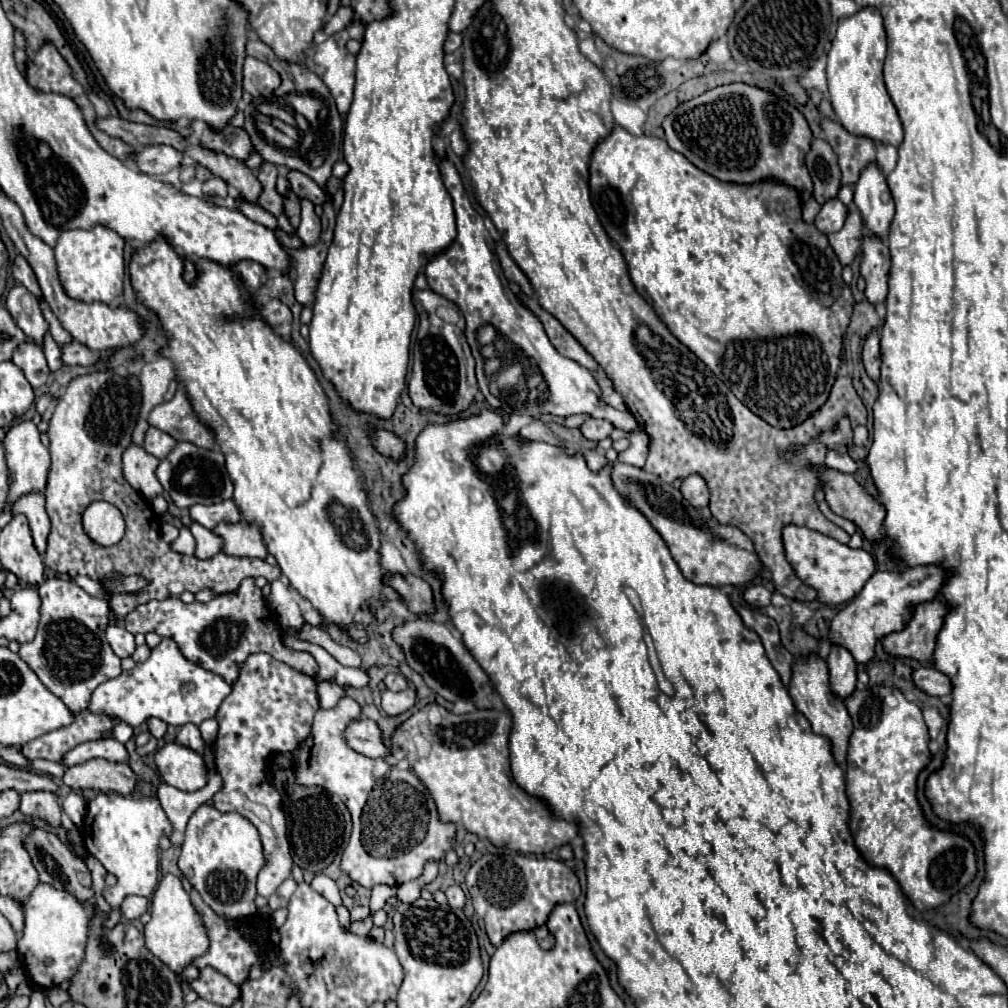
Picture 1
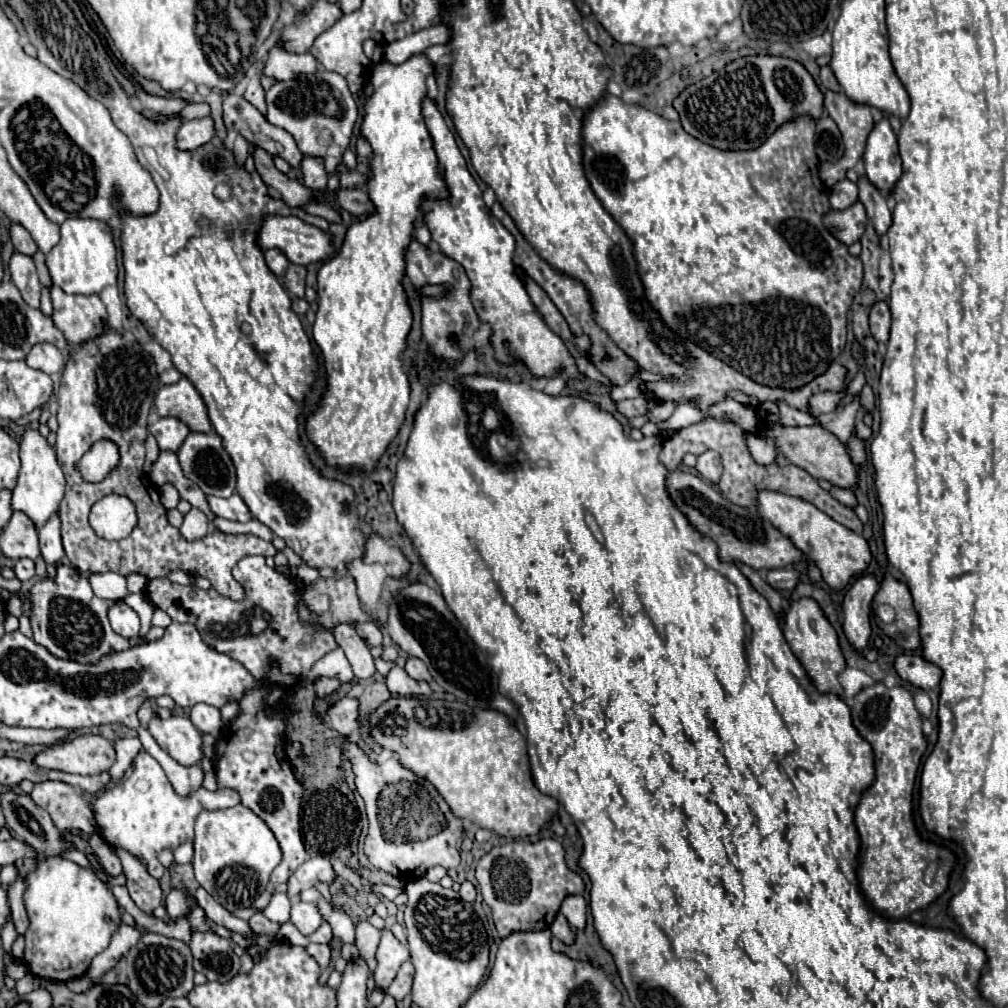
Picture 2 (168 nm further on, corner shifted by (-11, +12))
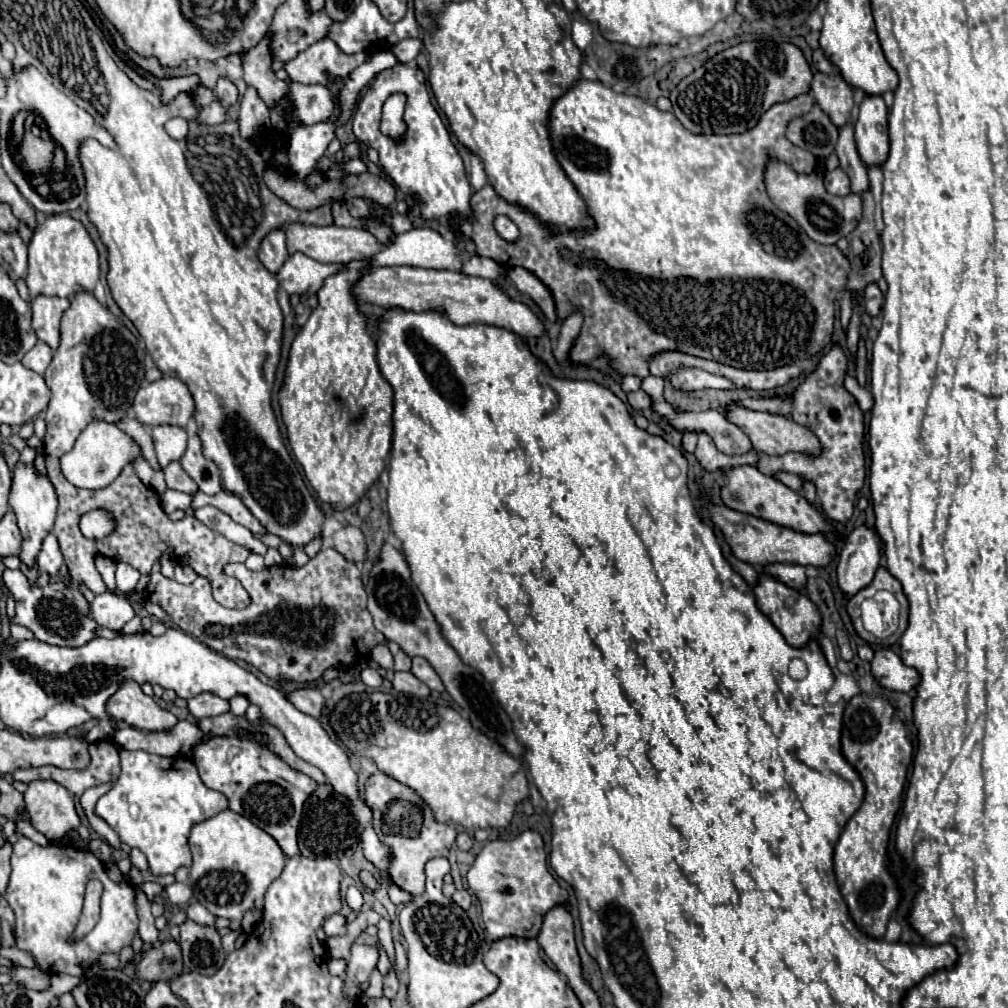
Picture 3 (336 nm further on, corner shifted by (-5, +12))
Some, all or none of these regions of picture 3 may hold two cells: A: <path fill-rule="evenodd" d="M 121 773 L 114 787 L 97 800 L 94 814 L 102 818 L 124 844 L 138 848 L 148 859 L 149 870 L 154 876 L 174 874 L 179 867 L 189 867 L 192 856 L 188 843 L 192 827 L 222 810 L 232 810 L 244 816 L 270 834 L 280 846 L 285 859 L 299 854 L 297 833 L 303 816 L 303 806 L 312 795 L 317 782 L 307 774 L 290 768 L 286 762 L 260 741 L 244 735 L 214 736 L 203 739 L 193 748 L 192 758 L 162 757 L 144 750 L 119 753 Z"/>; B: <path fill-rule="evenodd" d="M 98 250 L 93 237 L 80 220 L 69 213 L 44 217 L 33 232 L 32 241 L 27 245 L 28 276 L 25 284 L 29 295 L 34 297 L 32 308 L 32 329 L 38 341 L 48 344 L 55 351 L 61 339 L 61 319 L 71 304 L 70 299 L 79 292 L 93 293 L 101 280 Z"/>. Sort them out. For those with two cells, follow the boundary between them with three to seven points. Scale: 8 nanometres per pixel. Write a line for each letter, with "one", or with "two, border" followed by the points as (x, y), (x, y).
A: two, border (190, 759), (193, 761), (201, 781), (208, 787), (219, 791), (227, 799), (228, 808)
B: two, border (34, 297), (43, 294), (69, 299)

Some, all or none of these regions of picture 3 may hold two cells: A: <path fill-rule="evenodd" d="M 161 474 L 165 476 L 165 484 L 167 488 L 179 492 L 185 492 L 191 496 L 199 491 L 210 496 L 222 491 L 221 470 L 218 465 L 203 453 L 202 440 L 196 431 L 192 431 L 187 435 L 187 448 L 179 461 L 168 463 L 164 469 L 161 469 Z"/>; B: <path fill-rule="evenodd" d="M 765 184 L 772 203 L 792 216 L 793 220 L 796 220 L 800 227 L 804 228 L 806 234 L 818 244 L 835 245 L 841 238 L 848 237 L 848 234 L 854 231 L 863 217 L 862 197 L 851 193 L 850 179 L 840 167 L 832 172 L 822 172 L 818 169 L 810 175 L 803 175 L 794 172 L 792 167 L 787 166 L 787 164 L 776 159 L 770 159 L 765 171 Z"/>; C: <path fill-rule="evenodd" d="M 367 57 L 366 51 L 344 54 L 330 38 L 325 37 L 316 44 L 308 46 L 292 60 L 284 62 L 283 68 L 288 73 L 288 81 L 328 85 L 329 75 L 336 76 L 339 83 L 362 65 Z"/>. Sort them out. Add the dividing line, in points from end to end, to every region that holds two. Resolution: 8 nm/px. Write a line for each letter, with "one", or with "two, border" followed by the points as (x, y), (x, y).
A: two, border (179, 461), (183, 471), (196, 484), (199, 490)
B: two, border (822, 172), (823, 186), (830, 193), (833, 195), (851, 193)
C: one

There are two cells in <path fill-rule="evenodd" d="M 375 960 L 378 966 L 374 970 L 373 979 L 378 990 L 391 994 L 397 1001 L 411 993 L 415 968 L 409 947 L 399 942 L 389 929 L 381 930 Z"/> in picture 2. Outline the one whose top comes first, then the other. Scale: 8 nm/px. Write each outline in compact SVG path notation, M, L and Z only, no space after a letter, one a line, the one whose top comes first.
M381 930L381 940L375 952L375 960L378 962L373 979L378 990L387 990L390 983L396 978L400 965L411 959L409 947L402 944L394 937L391 930Z
M411 959L406 960L400 965L400 970L398 970L396 978L394 978L384 993L391 994L397 1001L403 1000L407 994L411 993L414 973L415 968Z

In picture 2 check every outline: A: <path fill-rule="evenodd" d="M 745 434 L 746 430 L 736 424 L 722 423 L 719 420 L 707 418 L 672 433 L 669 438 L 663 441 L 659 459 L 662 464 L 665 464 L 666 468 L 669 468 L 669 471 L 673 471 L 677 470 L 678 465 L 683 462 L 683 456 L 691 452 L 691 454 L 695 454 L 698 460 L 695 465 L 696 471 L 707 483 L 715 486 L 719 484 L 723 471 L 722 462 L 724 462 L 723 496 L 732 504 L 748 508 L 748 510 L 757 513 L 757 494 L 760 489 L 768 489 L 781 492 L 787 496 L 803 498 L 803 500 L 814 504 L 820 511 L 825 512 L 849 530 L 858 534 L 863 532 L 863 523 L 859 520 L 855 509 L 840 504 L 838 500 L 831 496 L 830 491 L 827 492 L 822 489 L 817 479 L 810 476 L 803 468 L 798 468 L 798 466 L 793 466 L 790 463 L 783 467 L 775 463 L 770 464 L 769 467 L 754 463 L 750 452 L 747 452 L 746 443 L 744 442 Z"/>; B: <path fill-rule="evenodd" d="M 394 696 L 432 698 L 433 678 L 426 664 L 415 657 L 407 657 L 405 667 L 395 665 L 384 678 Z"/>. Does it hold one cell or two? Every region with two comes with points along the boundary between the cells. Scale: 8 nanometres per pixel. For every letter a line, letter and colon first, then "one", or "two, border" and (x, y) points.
A: two, border (696, 456), (706, 449), (713, 449), (722, 461)
B: two, border (405, 667), (404, 669), (415, 679), (425, 680), (431, 684)

